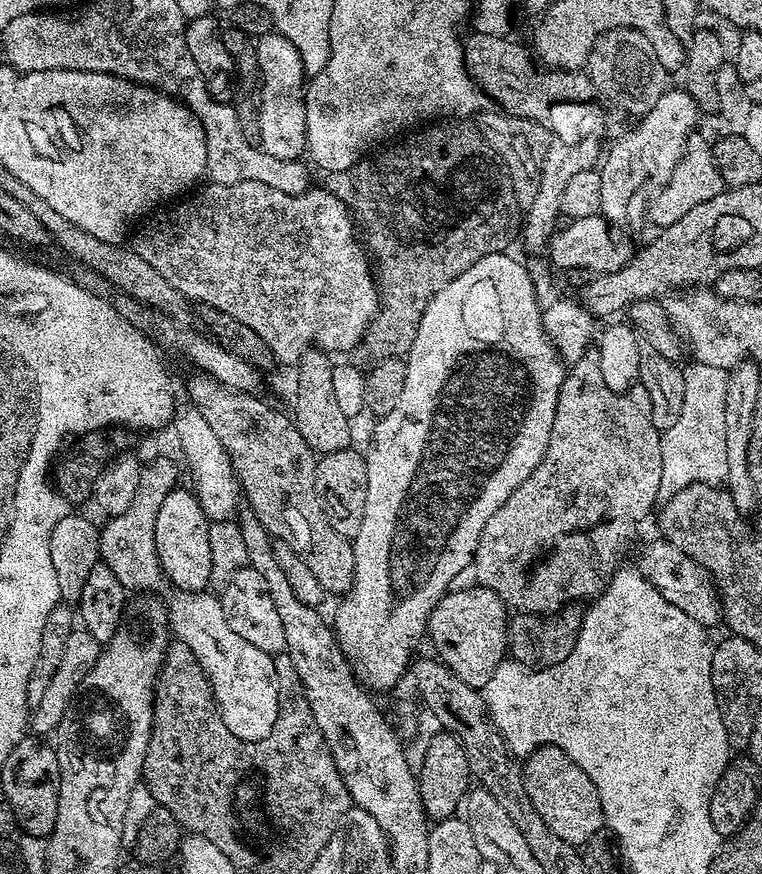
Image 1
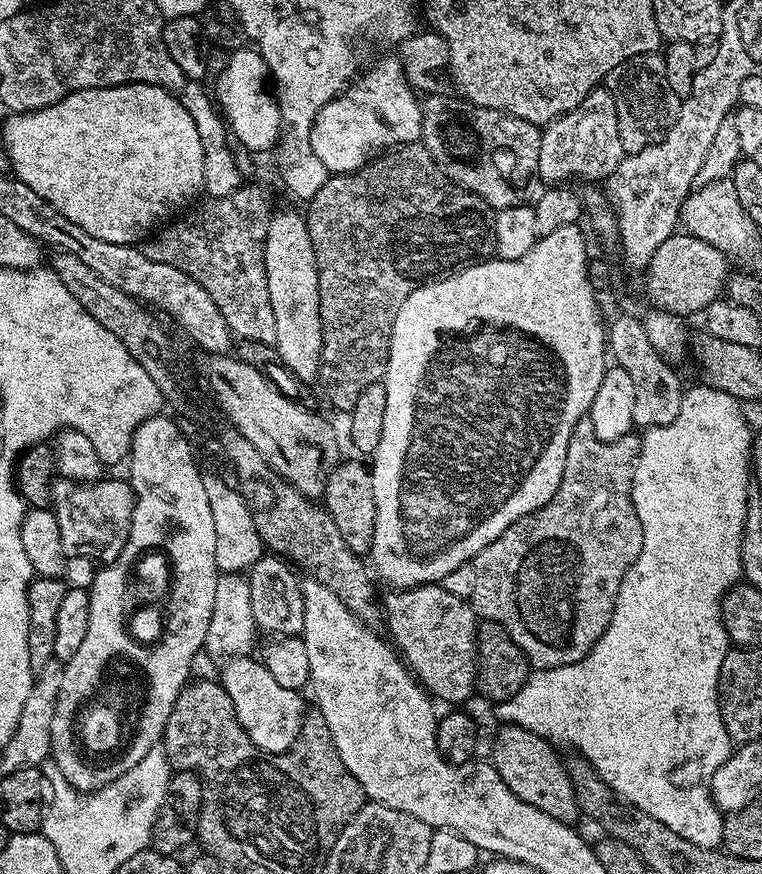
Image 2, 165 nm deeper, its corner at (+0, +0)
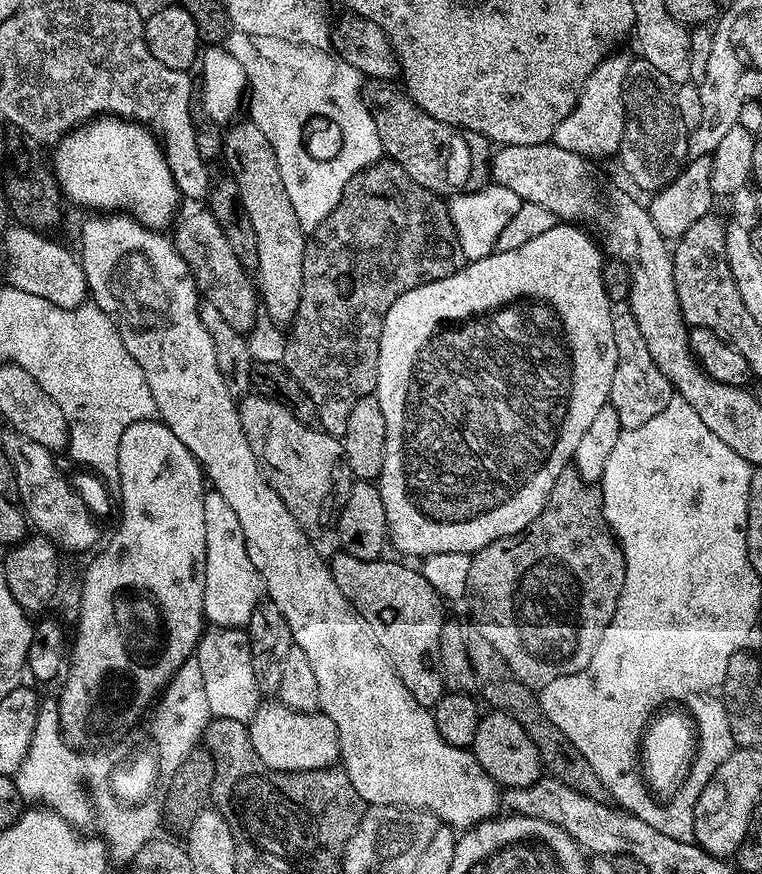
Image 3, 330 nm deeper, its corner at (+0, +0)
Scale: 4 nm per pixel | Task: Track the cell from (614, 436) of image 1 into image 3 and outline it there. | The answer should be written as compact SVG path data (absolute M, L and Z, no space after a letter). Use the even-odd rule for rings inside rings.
M575 467L564 468L558 474L546 506L530 526L482 546L471 557L466 600L472 603L475 627L510 666L514 679L539 690L550 686L554 678L569 676L587 666L614 618L614 610L618 610L624 585L624 554L604 520L601 493Z

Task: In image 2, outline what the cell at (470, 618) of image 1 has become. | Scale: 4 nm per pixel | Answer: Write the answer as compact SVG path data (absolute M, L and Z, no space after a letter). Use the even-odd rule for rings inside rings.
M443 583L419 584L417 588L388 590L382 596L382 620L388 623L387 635L405 665L416 677L421 688L437 701L445 700L448 706L460 706L463 700L474 696L476 688L476 626L478 617L463 595L444 588Z

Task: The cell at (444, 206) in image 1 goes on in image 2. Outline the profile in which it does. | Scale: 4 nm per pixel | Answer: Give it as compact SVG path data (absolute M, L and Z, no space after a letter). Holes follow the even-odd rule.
M420 142L402 144L391 150L385 150L353 172L329 175L322 190L318 190L318 194L314 194L314 198L307 201L306 208L308 208L308 212L306 211L308 233L310 234L310 242L314 246L314 258L318 270L318 298L320 299L320 321L322 322L322 350L318 366L318 385L320 384L325 398L334 407L341 408L344 414L348 414L351 413L354 402L358 402L362 390L366 390L366 386L374 386L384 379L384 372L388 369L390 334L394 326L394 318L398 314L402 302L406 302L406 298L410 298L410 294L414 294L414 290L422 287L423 284L431 284L433 280L439 280L454 272L459 272L461 268L468 267L477 258L493 251L494 241L490 227L490 212L480 197L472 192L467 192L465 188L459 188L450 180L445 180L440 175L436 163L432 161L432 156Z

